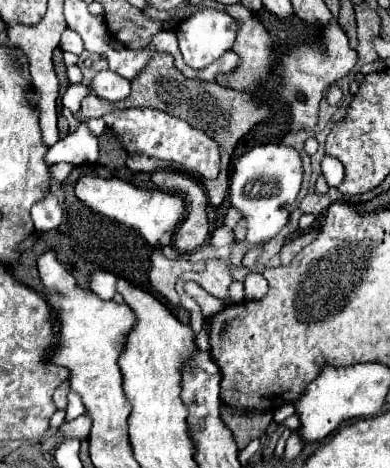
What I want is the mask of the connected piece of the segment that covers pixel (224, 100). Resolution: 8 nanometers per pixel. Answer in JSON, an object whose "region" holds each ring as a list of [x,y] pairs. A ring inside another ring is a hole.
{"region":[[[155,52],[151,62],[139,72],[137,78],[131,80],[131,96],[121,102],[107,102],[97,96],[87,96],[81,102],[79,112],[75,112],[75,120],[87,120],[87,118],[99,118],[111,110],[117,108],[155,108],[163,110],[175,118],[181,118],[189,122],[193,128],[203,130],[207,136],[219,142],[221,148],[221,174],[217,180],[203,180],[203,188],[207,190],[211,204],[221,204],[229,190],[229,162],[233,148],[237,142],[259,122],[267,120],[273,114],[273,108],[267,98],[255,98],[247,92],[235,92],[231,88],[223,88],[213,82],[201,82],[201,80],[189,80],[185,78],[177,68],[173,68],[173,58],[163,52]]]}

